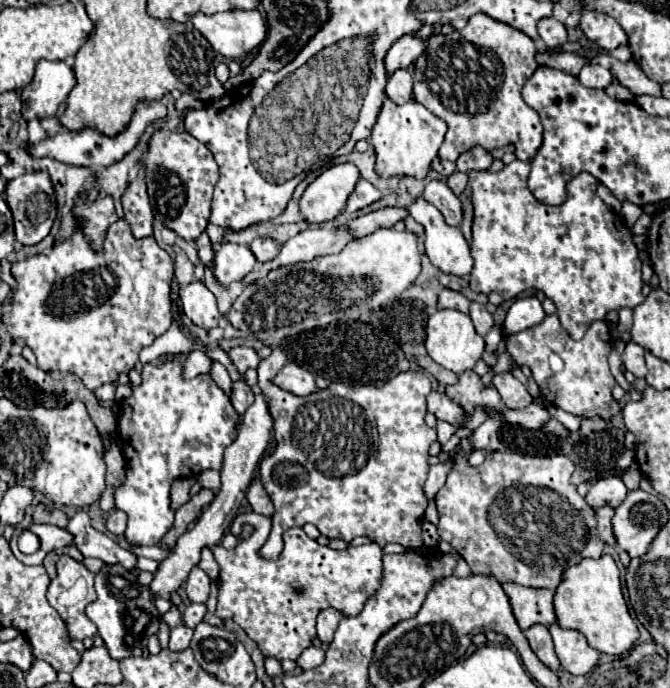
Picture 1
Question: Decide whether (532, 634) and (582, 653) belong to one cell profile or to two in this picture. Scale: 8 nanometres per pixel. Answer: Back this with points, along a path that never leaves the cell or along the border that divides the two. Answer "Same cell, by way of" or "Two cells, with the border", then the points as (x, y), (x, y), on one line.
Two cells, with the border (549, 627), (550, 634), (553, 638), (555, 651), (558, 655), (558, 660), (561, 664), (561, 669)

